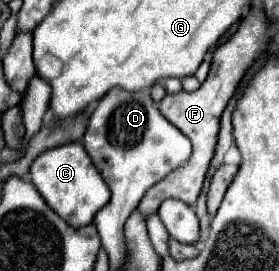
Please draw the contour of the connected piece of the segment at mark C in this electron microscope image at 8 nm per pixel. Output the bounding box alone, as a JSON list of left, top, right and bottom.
[28,142,110,228]

